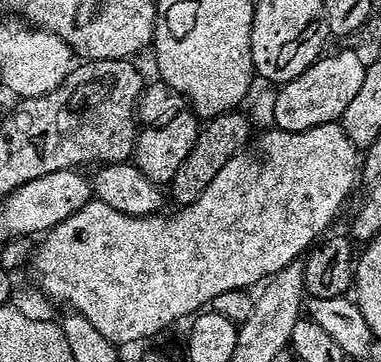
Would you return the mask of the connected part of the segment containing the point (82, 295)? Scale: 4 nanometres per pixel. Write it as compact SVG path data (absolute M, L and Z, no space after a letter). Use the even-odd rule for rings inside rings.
M338 122L304 131L270 130L225 161L205 193L197 201L180 206L176 215L130 215L92 197L77 213L46 232L38 240L39 248L30 252L36 285L53 302L64 303L74 314L83 315L101 337L124 345L155 335L178 319L194 316L217 293L254 288L254 283L262 284L285 265L296 262L334 221L347 194L354 187L356 190L361 155Z

